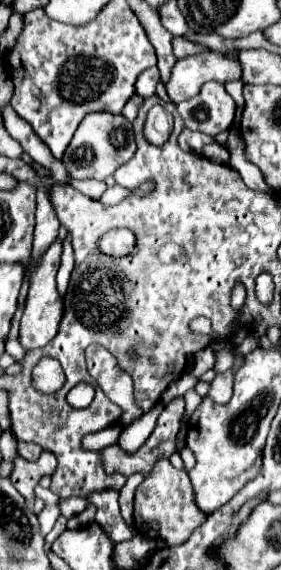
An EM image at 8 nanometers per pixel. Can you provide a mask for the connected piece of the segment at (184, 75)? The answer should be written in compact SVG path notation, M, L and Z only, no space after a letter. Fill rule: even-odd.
M204 52L176 62L166 92L172 98L172 102L178 104L196 96L200 92L200 86L208 80L226 84L240 78L242 66L238 58L220 52Z

